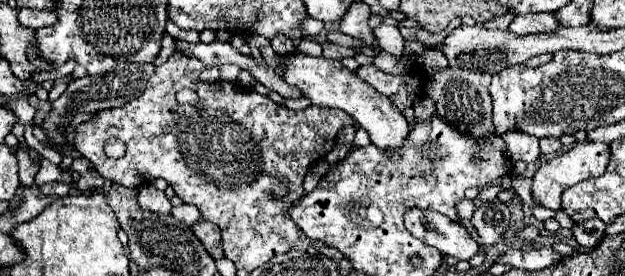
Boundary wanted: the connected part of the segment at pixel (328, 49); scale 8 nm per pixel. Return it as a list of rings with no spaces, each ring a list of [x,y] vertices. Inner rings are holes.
[[[325,41],[323,43],[323,57],[327,59],[345,59],[345,57],[355,57],[355,49],[349,49],[349,47],[343,47],[343,45],[337,45],[337,43],[329,43]]]

